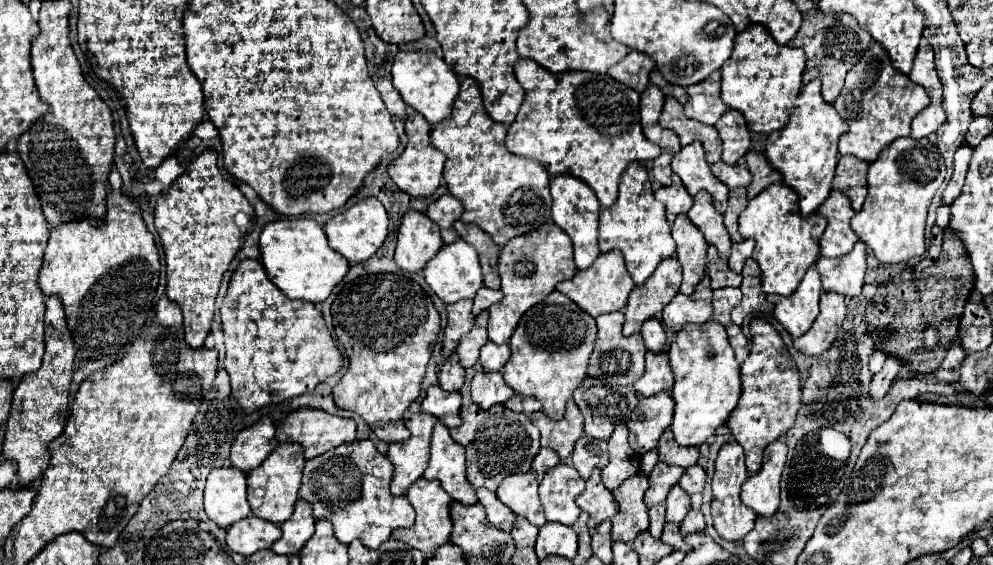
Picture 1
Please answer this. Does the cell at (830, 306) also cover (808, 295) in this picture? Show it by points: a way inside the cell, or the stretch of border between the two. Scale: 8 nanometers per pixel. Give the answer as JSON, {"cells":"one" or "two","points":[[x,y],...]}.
{"cells":"two","points":[[793,339],[803,336],[817,319],[820,312],[820,297],[824,291]]}

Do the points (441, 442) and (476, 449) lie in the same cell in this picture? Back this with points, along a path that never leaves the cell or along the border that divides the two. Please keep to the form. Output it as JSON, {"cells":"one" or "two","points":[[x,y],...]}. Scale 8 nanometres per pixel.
{"cells":"two","points":[[450,429],[451,438],[455,442],[462,444],[462,447],[465,447],[466,477],[471,486],[476,489]]}

